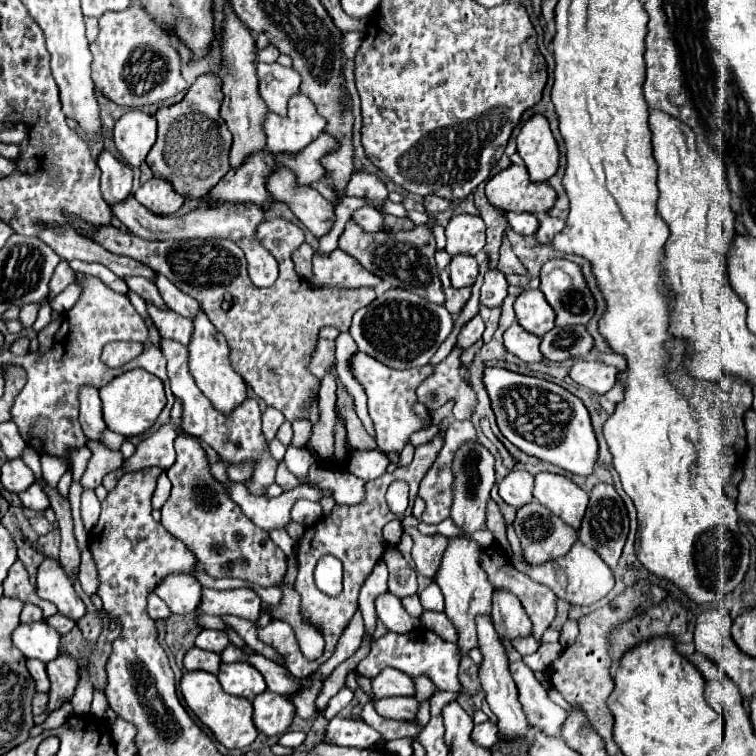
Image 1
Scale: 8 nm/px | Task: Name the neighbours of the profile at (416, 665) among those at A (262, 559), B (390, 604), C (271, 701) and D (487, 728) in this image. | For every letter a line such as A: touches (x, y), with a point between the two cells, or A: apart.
A: apart
B: touches (405, 632)
C: apart
D: apart

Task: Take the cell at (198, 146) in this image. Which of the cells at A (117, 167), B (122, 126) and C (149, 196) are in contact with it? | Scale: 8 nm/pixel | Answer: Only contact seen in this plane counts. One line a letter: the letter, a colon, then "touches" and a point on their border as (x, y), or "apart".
A: apart
B: touches (155, 137)
C: touches (172, 185)

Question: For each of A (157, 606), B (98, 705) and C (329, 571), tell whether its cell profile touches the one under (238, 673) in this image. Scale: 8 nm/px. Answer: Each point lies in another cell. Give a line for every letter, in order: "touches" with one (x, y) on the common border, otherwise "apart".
A: apart
B: apart
C: apart

